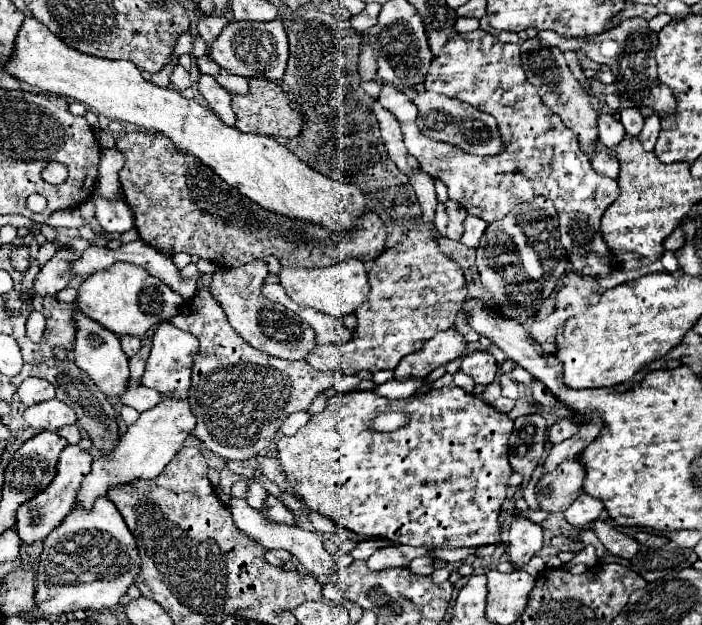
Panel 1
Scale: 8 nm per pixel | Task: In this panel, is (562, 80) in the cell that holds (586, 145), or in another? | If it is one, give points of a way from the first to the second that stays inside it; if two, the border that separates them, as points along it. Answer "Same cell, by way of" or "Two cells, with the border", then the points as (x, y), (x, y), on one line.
Same cell, by way of (583, 119)

